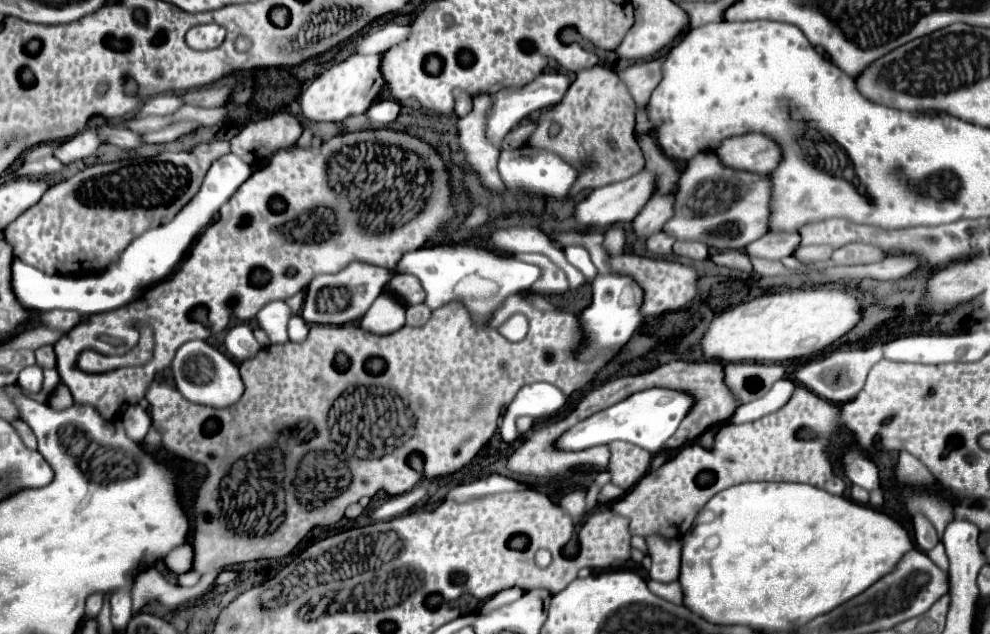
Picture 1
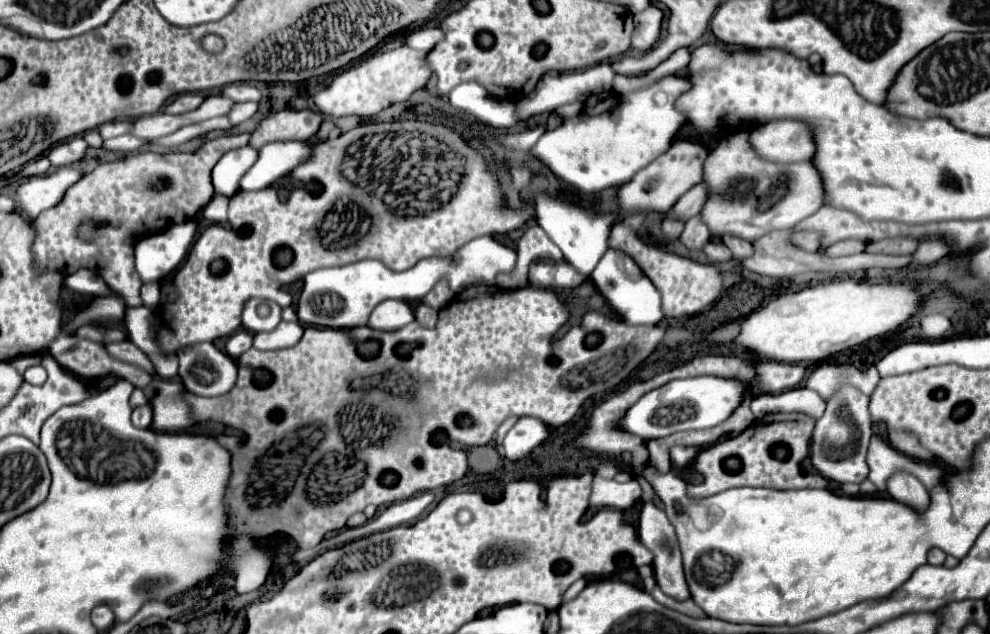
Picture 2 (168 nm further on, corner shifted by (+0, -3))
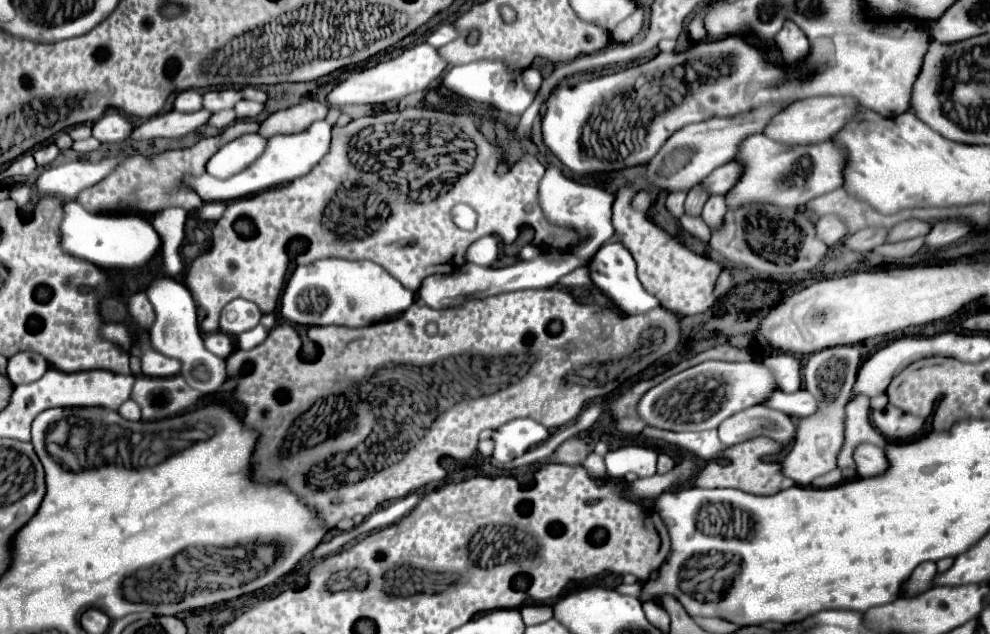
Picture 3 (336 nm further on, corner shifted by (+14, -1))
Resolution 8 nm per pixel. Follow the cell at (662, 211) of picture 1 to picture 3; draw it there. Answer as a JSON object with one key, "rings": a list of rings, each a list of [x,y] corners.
{"rings":[[[736,160],[716,168],[706,180],[704,180],[704,186],[708,186],[708,192],[710,194],[726,194],[732,190],[732,186],[738,184],[740,180],[740,174],[744,174],[744,166]]]}

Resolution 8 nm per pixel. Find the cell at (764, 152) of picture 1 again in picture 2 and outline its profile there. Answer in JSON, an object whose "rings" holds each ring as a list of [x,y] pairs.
{"rings":[[[796,120],[774,122],[758,126],[750,132],[750,144],[754,152],[776,164],[792,164],[808,160],[814,154],[814,144],[810,142],[810,128]]]}

